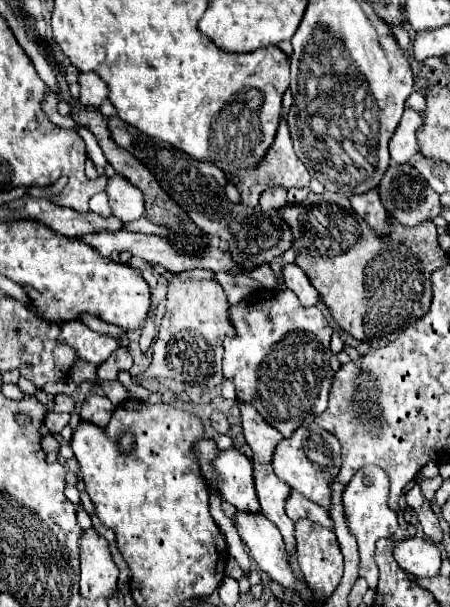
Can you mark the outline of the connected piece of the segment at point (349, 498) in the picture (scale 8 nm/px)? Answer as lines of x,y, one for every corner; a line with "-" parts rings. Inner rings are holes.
363,466
357,470
357,474
351,478
343,492
343,508
347,516
349,530
355,534
357,544
359,544
359,576
363,576
367,582
377,582
377,564
373,560
375,552
375,542
383,536
393,536
397,530
397,514
389,508
389,476
383,468
379,466

